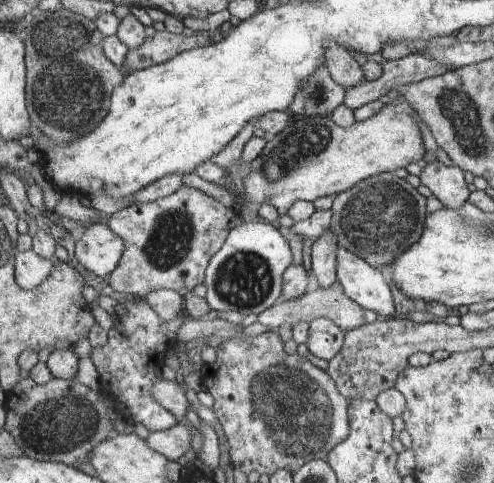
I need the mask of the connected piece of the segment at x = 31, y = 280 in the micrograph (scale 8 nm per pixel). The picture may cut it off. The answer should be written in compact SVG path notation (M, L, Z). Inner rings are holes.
M33 249L21 251L17 254L17 283L25 290L33 289L51 275L55 264Z

